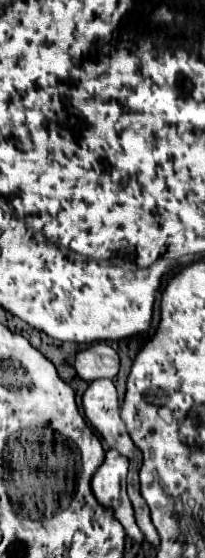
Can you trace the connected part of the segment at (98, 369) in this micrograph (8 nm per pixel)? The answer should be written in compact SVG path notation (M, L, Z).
M93 345L85 351L79 351L75 357L75 371L83 381L95 379L113 379L119 373L119 355L109 345Z

